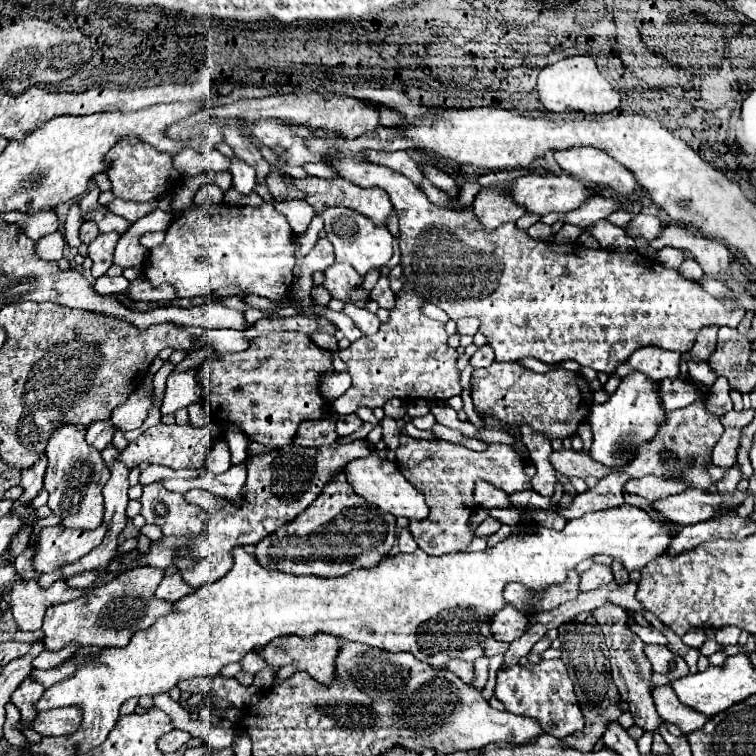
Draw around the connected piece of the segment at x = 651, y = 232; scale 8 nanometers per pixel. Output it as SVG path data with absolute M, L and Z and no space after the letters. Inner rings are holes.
M650 214L634 216L624 228L624 232L628 236L632 236L632 238L642 236L646 240L654 240L660 234L660 230L662 230L662 220L658 216L650 216Z

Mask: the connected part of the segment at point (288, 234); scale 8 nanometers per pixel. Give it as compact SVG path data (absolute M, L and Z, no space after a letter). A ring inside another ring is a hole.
M204 204L184 210L166 230L166 240L148 254L146 278L154 288L160 284L170 284L178 298L208 296L226 286L238 286L248 294L264 296L272 302L280 302L288 296L292 286L294 268L294 232L284 214L276 212L272 204L262 206L228 206L228 204Z

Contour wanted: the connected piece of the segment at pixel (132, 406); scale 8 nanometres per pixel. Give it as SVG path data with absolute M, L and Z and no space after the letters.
M142 388L134 390L128 400L112 410L110 422L114 428L126 432L126 430L136 430L144 424L148 416L148 408L152 406L152 392L144 392Z

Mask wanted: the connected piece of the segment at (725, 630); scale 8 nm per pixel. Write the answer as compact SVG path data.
M722 626L722 628L716 630L716 642L720 646L738 644L738 636L740 636L740 630L736 626Z

